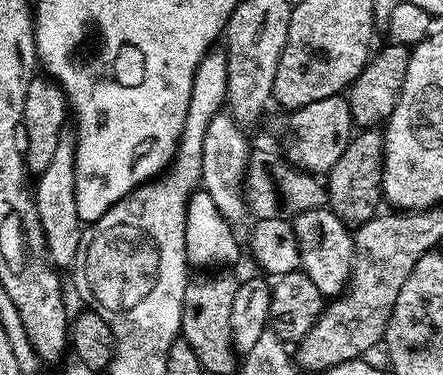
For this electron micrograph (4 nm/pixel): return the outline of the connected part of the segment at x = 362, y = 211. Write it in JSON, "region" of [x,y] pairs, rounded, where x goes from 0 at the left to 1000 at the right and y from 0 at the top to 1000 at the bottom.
{"region":[[[822,341],[795,360],[779,411],[736,461],[734,499],[743,552],[770,592],[808,603],[833,592],[858,563],[860,504],[865,496],[865,355],[856,341]]]}

